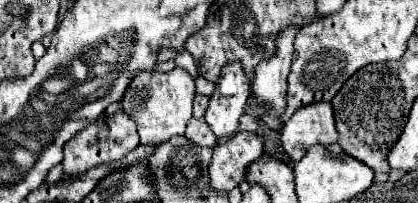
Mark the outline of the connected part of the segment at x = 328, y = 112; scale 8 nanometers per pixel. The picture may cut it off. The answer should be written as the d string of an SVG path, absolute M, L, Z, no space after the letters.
M318 102L318 104L306 106L306 108L300 108L284 124L280 138L282 138L282 146L284 146L286 154L294 162L298 162L304 156L304 152L314 144L330 146L330 144L338 142L332 104Z

